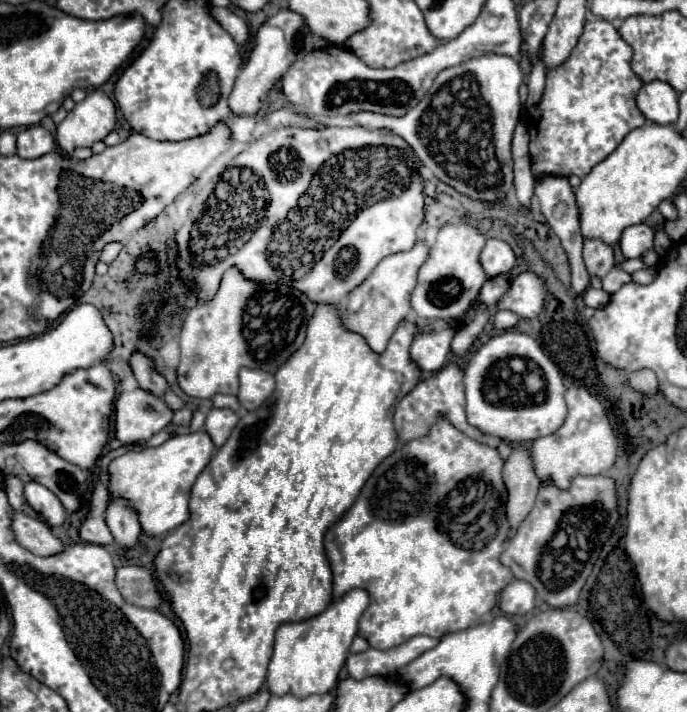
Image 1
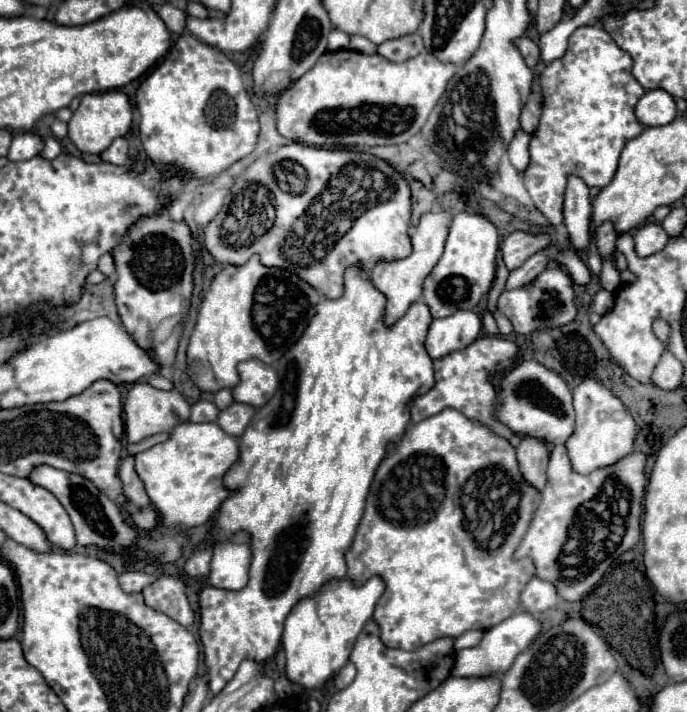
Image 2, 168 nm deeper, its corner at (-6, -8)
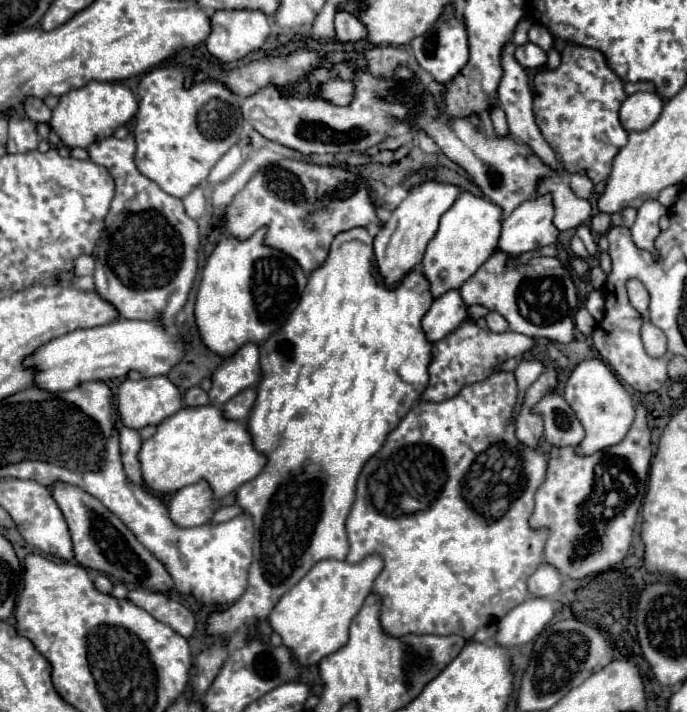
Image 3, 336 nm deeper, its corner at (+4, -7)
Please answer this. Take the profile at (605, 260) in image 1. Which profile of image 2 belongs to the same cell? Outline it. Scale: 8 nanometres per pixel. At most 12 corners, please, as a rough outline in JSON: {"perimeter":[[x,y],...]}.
{"perimeter":[[611,222],[597,228],[597,248],[601,256],[615,252],[617,230]]}

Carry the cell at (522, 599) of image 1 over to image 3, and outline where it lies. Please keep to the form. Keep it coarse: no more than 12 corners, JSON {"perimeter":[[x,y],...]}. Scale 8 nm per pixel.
{"perimeter":[[541,565],[529,579],[533,597],[553,597],[561,575],[551,565]]}

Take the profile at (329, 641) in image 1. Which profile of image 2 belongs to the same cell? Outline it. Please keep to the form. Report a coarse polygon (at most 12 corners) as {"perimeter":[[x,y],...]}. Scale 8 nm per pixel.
{"perimeter":[[331,578],[285,620],[287,678],[339,672],[385,590]]}

